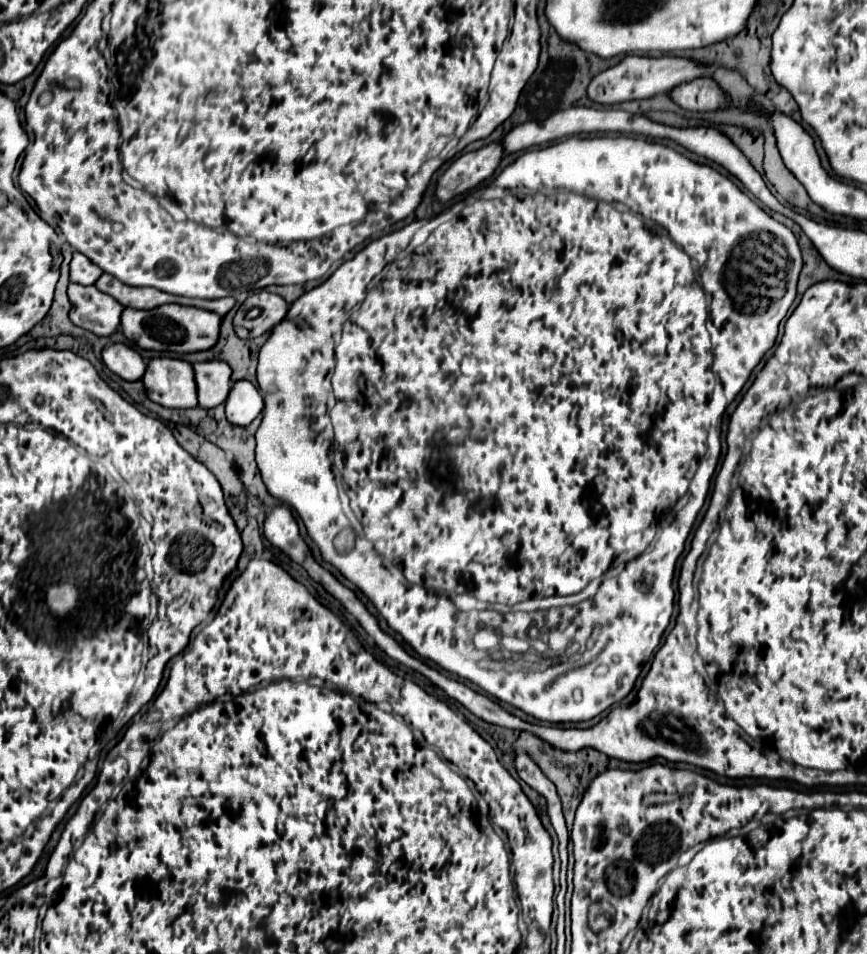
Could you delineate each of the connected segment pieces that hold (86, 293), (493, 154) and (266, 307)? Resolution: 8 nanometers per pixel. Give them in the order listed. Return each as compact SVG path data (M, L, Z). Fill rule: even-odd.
M71 283L71 321L77 327L91 331L97 337L109 337L119 329L123 305L115 303L111 295L103 295L97 287L79 287Z
M493 141L477 151L461 155L441 175L437 189L435 189L435 197L441 201L449 201L455 195L461 195L477 187L479 183L483 183L485 179L489 179L495 173L503 155L505 155L505 149L501 141Z
M269 291L255 293L239 307L233 319L235 331L241 339L259 337L271 331L277 323L281 323L287 311L289 311L289 305L283 297L273 295Z

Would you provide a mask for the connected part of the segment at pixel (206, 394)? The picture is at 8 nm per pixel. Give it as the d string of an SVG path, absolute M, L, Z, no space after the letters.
M203 361L195 363L195 381L199 393L199 407L211 409L225 403L231 391L231 367L223 361Z

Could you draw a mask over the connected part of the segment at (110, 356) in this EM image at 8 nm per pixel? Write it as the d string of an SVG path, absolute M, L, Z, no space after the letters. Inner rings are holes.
M123 343L105 347L103 361L115 375L119 375L125 381L139 381L147 369L147 363L143 361L143 357L135 349Z

